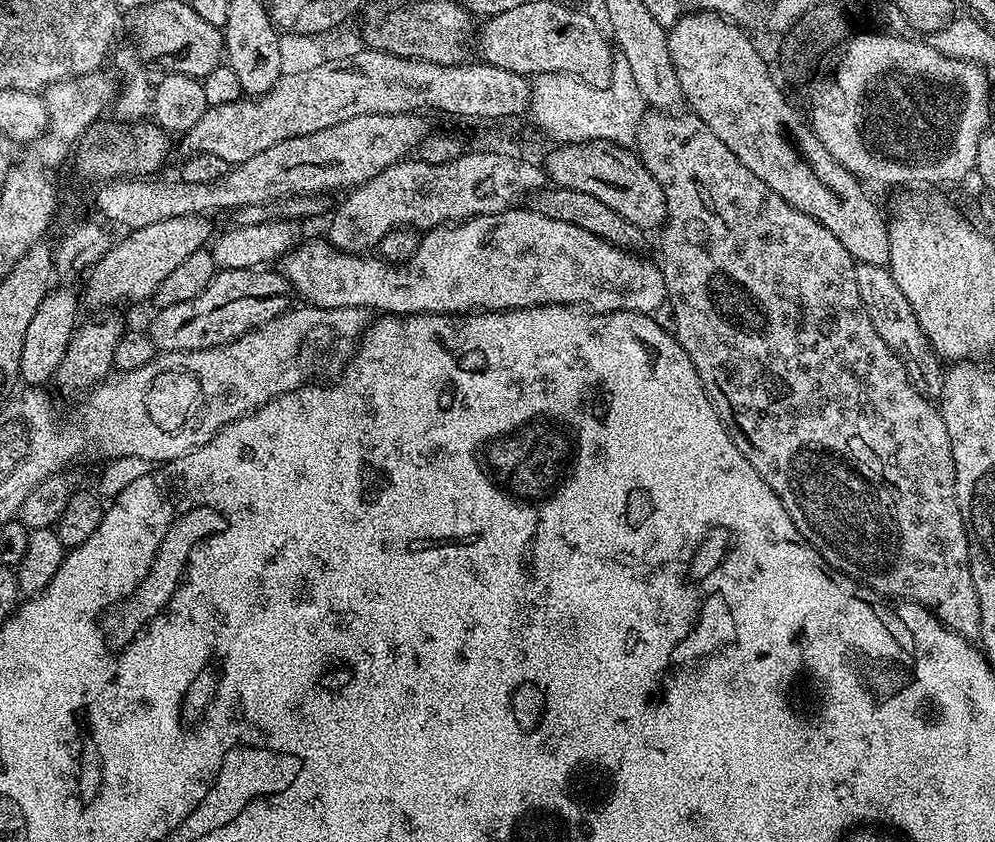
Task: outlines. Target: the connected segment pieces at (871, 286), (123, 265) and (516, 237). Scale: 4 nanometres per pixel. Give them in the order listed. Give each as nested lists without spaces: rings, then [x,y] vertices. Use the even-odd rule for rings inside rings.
[[[856,264],[856,281],[858,282],[858,294],[862,298],[862,306],[874,330],[878,330],[878,338],[882,338],[882,342],[886,342],[886,346],[894,350],[910,382],[923,396],[941,397],[945,373],[942,361],[930,346],[922,326],[918,326],[918,318],[914,318],[914,310],[910,302],[906,302],[906,294],[902,294],[898,282],[894,282],[891,271],[885,266]]]
[[[207,215],[202,216],[179,216],[178,218],[166,218],[166,222],[154,222],[154,226],[142,226],[141,228],[131,229],[120,241],[113,243],[103,258],[91,265],[88,276],[88,285],[82,291],[82,300],[88,304],[92,310],[104,310],[109,306],[120,306],[127,300],[144,300],[155,297],[158,286],[166,282],[170,270],[174,270],[190,254],[201,251],[213,239],[212,224]]]
[[[517,206],[508,208],[498,214],[486,214],[485,216],[475,216],[469,220],[461,220],[455,224],[445,224],[438,228],[429,228],[420,237],[418,250],[408,259],[406,264],[390,264],[387,260],[381,260],[376,254],[353,254],[344,252],[341,248],[336,248],[328,243],[327,239],[308,240],[297,243],[295,248],[289,250],[279,261],[279,271],[288,279],[292,285],[293,293],[298,297],[305,296],[305,301],[311,302],[317,308],[367,308],[377,310],[380,314],[386,314],[389,308],[394,308],[393,316],[406,316],[412,309],[445,308],[449,314],[464,314],[475,310],[503,311],[503,310],[527,310],[536,308],[539,304],[570,304],[573,306],[583,306],[589,312],[642,312],[645,314],[655,313],[658,306],[666,299],[664,290],[664,273],[661,272],[659,263],[651,264],[648,260],[643,260],[643,255],[633,254],[624,251],[623,248],[616,248],[610,242],[590,234],[590,230],[582,230],[578,226],[570,226],[570,222],[554,222],[554,218],[546,218],[546,214],[531,212],[527,206]]]

